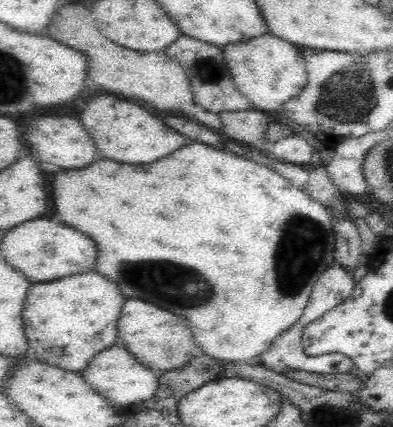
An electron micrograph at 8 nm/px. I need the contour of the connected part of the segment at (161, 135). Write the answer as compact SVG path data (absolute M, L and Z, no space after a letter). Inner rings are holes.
M98 95L86 101L86 107L80 111L78 119L82 121L84 129L94 137L98 151L104 159L120 161L120 163L154 163L172 151L180 149L184 143L188 143L180 133L172 131L168 125L162 123L162 119L144 107L138 107L138 103L131 100L116 99L108 95Z

